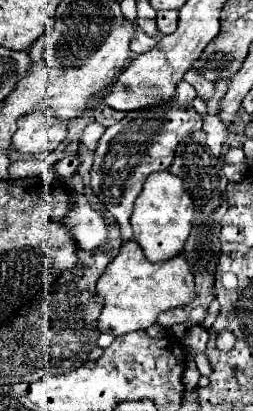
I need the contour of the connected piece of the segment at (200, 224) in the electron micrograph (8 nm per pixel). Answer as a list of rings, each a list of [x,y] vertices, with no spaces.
[[[196,131],[190,133],[176,149],[176,157],[174,163],[170,165],[170,173],[174,173],[176,177],[180,177],[184,181],[184,187],[188,189],[192,201],[194,201],[194,223],[192,223],[192,233],[188,235],[186,247],[182,251],[182,255],[186,257],[186,261],[192,265],[194,271],[194,281],[198,285],[198,295],[194,297],[194,301],[190,305],[184,307],[176,307],[176,309],[168,309],[166,313],[160,313],[158,323],[162,327],[172,327],[176,323],[186,323],[190,317],[190,311],[198,305],[210,305],[210,301],[214,299],[214,273],[218,267],[218,259],[220,259],[220,221],[226,213],[226,185],[228,179],[226,175],[220,171],[220,163],[218,159],[210,153],[208,145],[206,145],[206,133],[204,131]]]

